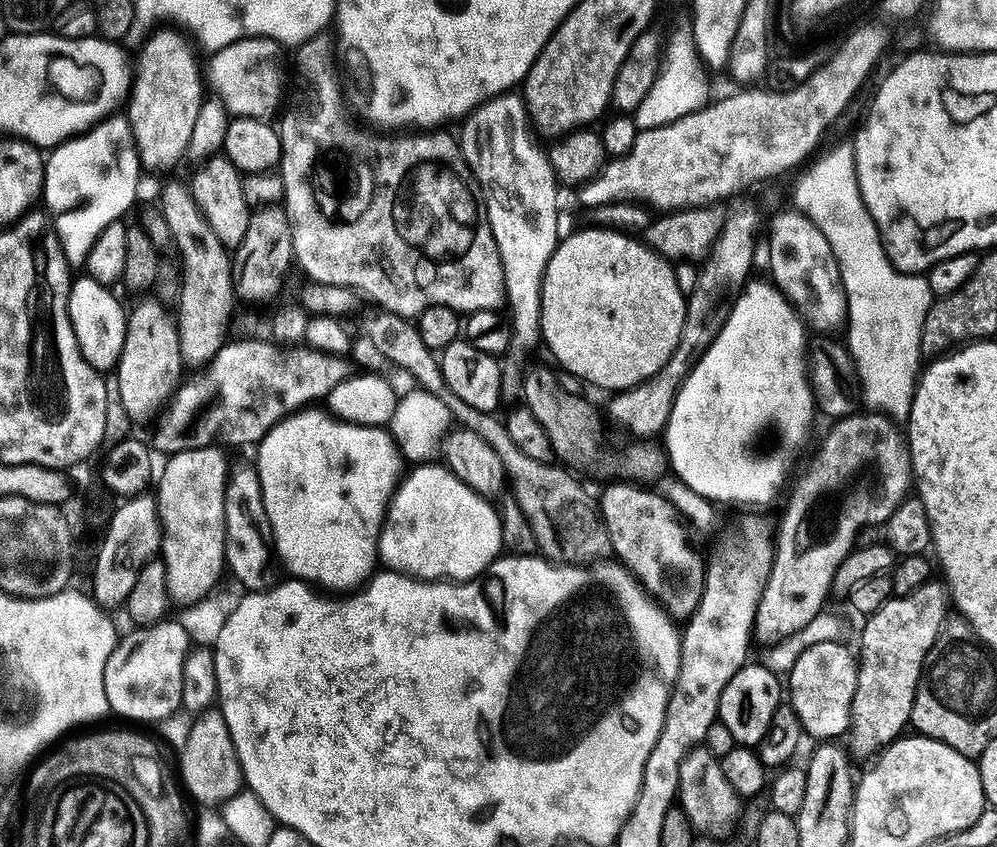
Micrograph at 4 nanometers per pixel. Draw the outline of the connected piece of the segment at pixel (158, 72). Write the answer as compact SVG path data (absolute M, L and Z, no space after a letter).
M155 32L145 42L140 61L137 64L135 61L130 99L126 104L126 115L140 151L140 163L152 172L170 168L185 159L194 122L206 99L202 64L196 61L191 42L180 32Z

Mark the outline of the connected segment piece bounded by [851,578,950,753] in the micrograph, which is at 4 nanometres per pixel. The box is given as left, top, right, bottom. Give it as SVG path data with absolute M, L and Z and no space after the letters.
M933 578L910 594L893 596L873 616L863 621L858 647L860 674L852 703L854 719L851 727L862 751L875 753L909 727L912 703L933 655L932 647L948 620L948 606L950 610L948 588Z

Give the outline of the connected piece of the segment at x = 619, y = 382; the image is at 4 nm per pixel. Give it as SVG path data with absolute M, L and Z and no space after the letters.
M603 226L591 227L586 229L585 232L576 232L573 236L566 237L567 235L565 235L556 245L554 254L544 271L544 281L540 291L540 334L543 343L545 345L548 343L548 348L552 351L553 358L561 364L561 369L565 373L577 376L585 385L590 386L590 384L593 384L594 387L605 388L608 392L623 394L636 388L639 384L647 382L651 376L658 374L666 366L666 362L670 362L670 358L682 338L684 315L688 309L686 293L678 290L675 267L665 257L661 256L655 248L648 247L647 244L637 239L635 235L626 232Z

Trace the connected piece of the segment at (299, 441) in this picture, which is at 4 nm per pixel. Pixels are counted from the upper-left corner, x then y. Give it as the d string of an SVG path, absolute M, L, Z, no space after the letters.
M312 406L277 422L255 449L254 467L262 486L262 502L272 527L278 560L292 571L289 573L295 579L309 585L324 590L356 590L377 567L380 532L384 529L392 493L402 479L402 457L395 441L383 427L349 424L333 416L331 411L323 411Z

